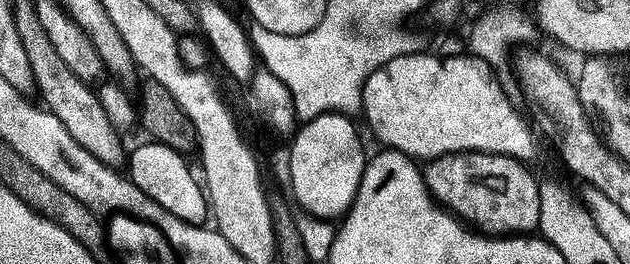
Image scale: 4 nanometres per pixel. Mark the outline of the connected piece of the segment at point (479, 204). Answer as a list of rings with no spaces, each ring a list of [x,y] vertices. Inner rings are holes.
[[[461,152],[425,165],[426,185],[434,199],[463,224],[499,238],[525,236],[540,229],[542,184],[521,160],[483,152]]]

